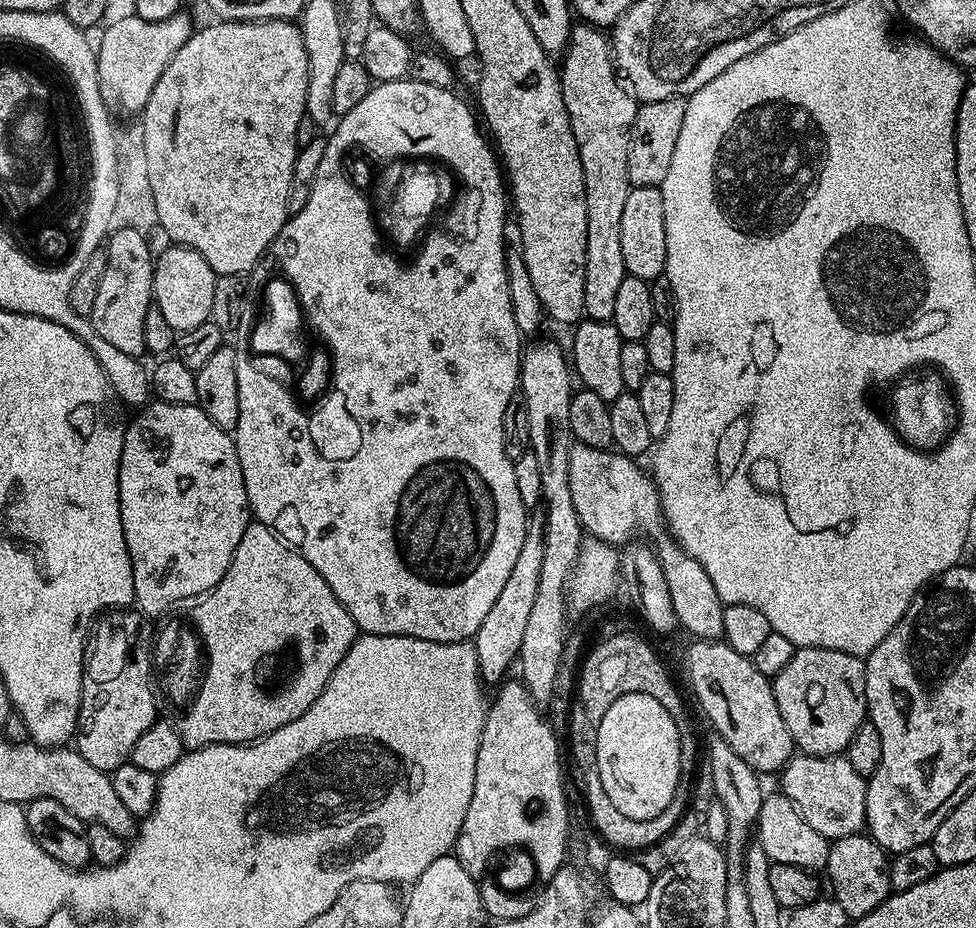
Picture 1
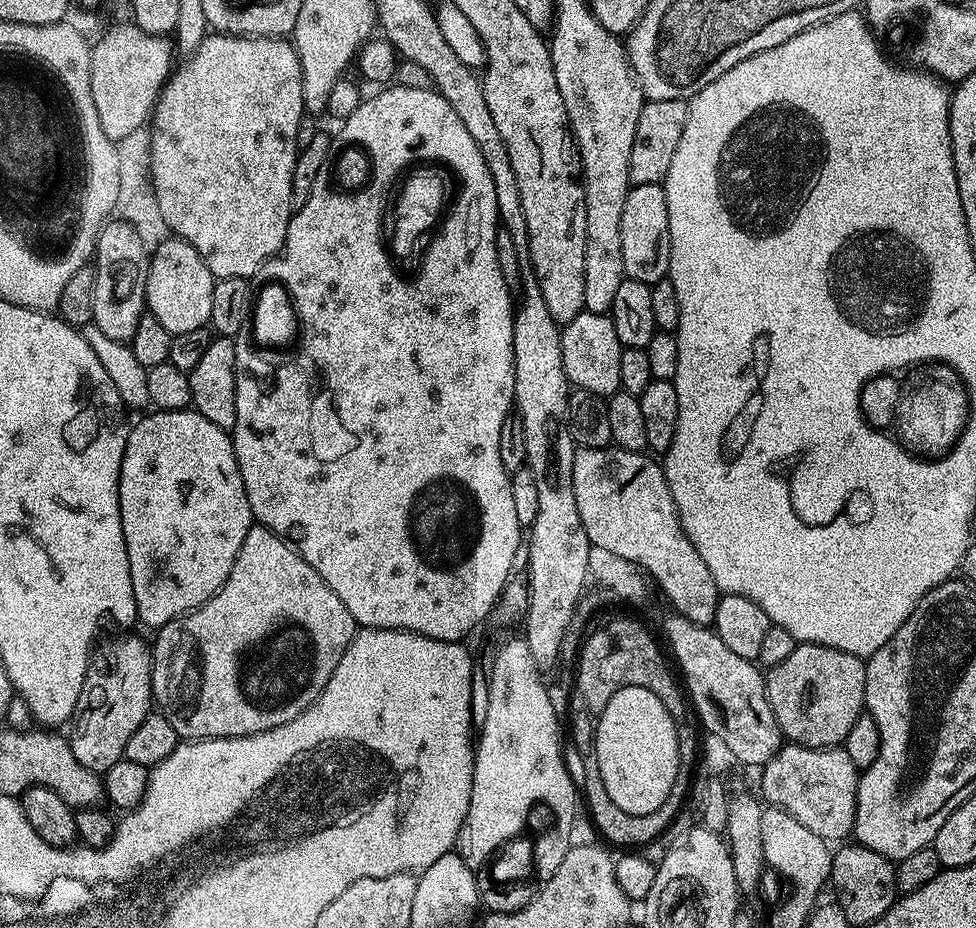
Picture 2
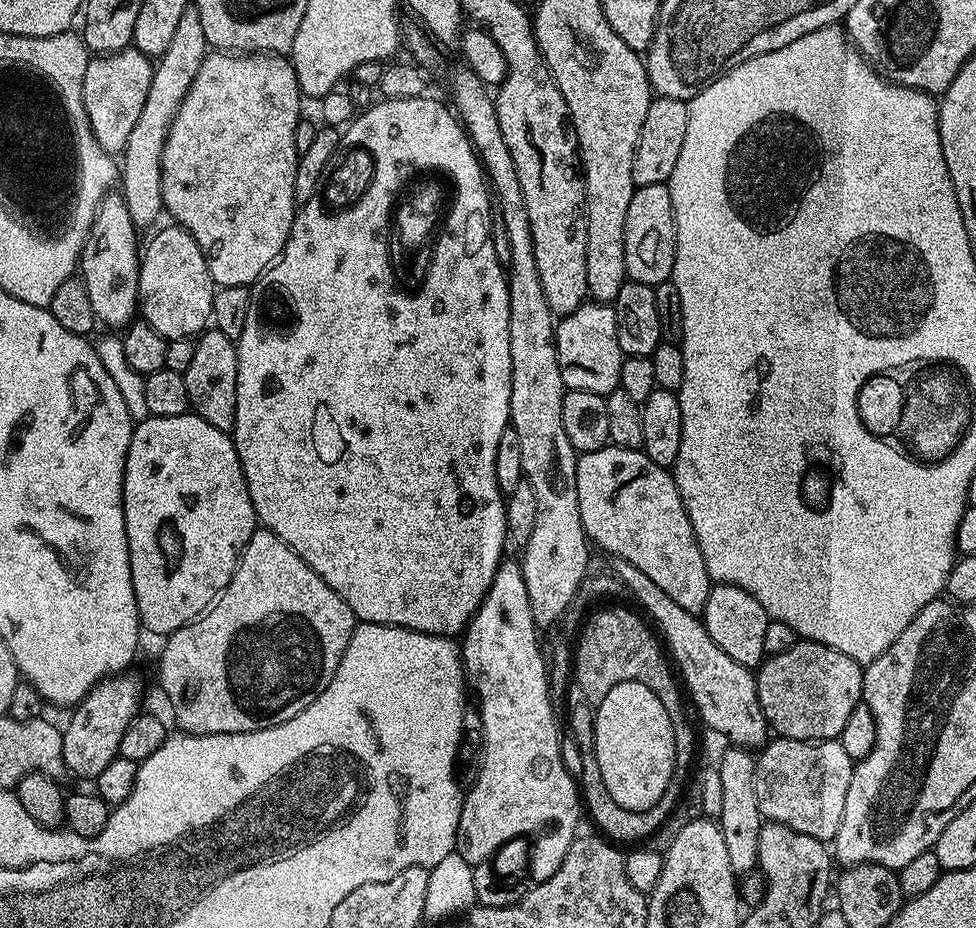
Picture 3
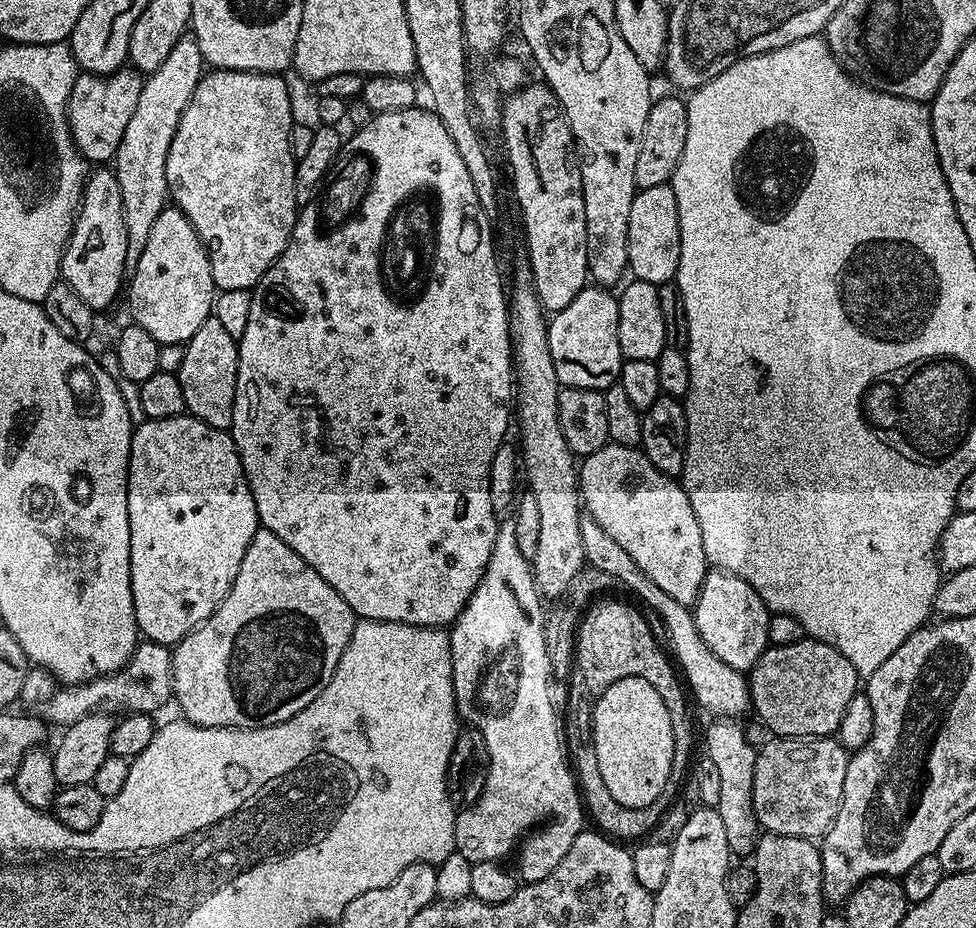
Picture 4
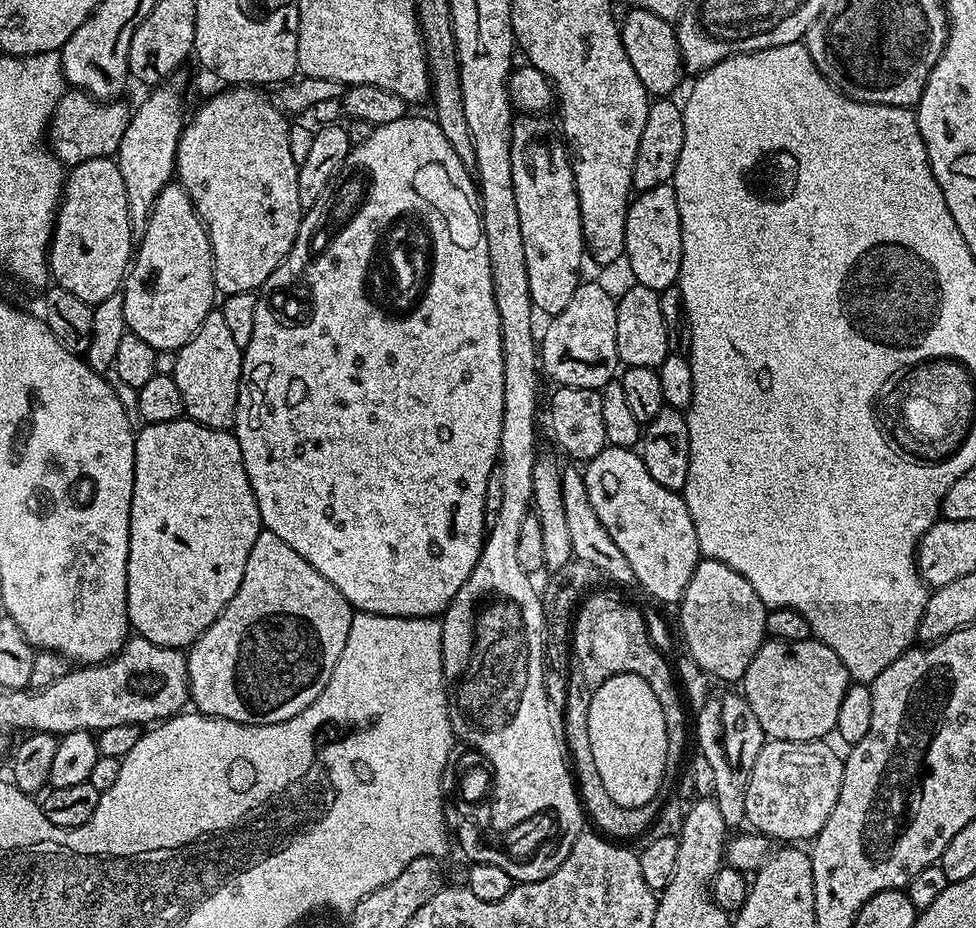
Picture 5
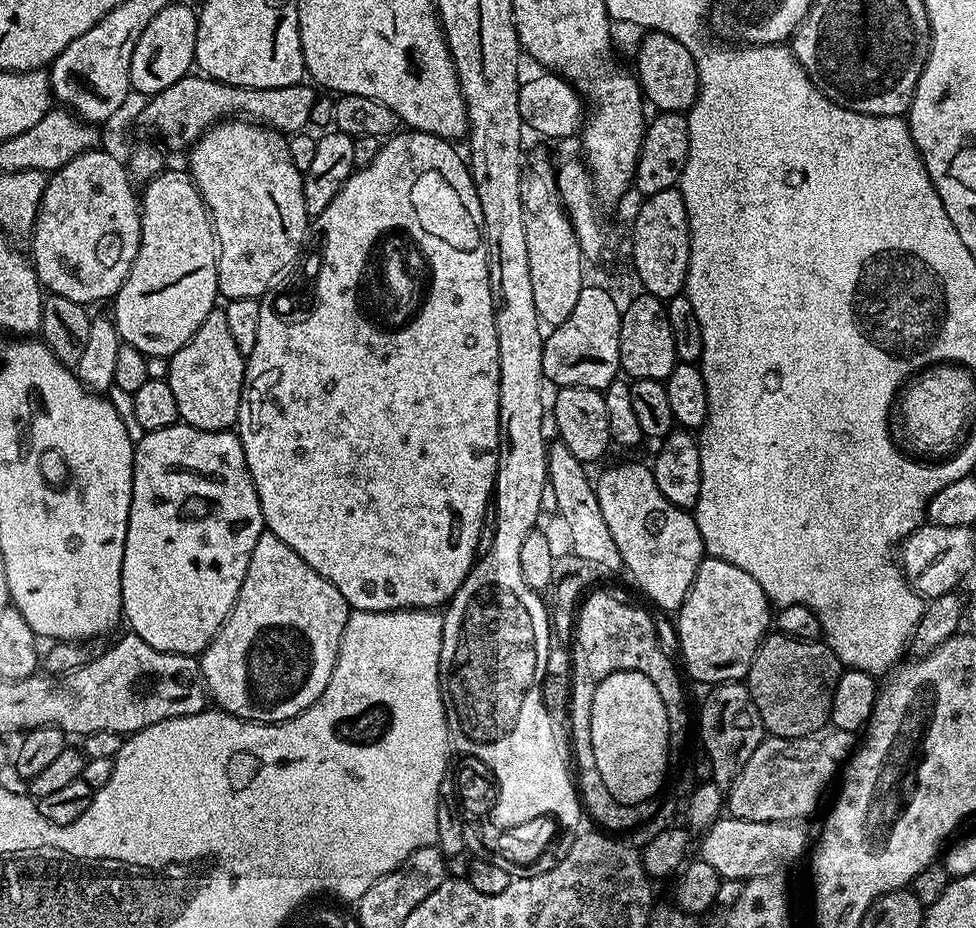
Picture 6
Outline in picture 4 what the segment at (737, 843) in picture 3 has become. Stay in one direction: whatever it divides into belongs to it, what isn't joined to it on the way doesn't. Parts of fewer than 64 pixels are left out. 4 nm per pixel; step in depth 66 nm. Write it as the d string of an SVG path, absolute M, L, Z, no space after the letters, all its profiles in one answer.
M716 718L711 721L708 733L704 736L706 754L720 775L720 793L717 808L725 825L726 842L729 843L733 855L751 855L755 849L760 827L754 814L754 762L757 745L748 741L744 728L732 718Z

